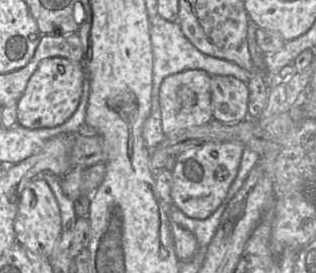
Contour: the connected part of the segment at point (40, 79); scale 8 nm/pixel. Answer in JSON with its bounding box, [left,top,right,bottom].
[16,56,85,129]

